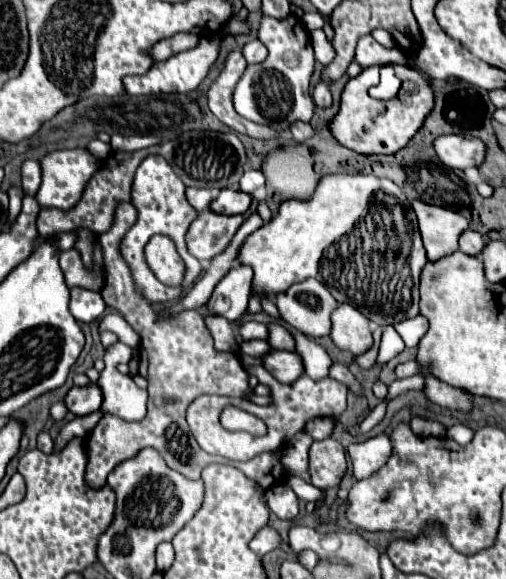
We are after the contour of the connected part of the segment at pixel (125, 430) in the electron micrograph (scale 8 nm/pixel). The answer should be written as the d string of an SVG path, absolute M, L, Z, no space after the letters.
M121 201L115 209L115 217L113 217L113 227L105 233L99 235L99 243L103 249L103 259L105 259L105 283L109 281L109 291L105 289L101 291L103 301L107 303L107 307L113 307L115 311L119 311L125 321L133 327L133 331L141 337L139 343L139 359L141 359L141 375L143 375L143 367L145 369L145 379L149 383L147 391L149 391L149 403L147 403L147 415L145 419L137 421L137 423L125 423L123 419L117 417L101 417L101 421L97 423L97 427L89 433L87 441L85 441L85 451L87 451L87 471L85 471L85 481L89 487L97 487L101 489L106 484L107 475L111 473L111 469L133 457L135 453L139 453L145 447L153 447L161 453L161 457L167 461L167 465L175 471L179 471L183 477L189 479L199 479L201 471L209 465L209 463L225 463L225 465L233 465L237 467L241 473L245 473L249 479L253 479L257 485L261 487L271 487L273 483L281 483L285 479L283 473L285 467L281 463L283 457L283 449L279 447L273 453L263 453L261 457L255 457L247 463L231 463L227 459L217 459L205 451L201 451L201 447L197 445L197 441L193 439L189 425L185 421L185 411L189 407L189 403L205 393L213 393L213 395L227 395L227 397L241 397L241 399L249 399L253 395L253 389L249 385L249 375L245 371L245 367L237 361L235 353L225 353L219 355L213 349L213 339L211 333L205 325L203 315L199 315L197 311L185 311L181 315L177 315L175 319L169 321L157 321L155 311L151 309L151 305L137 295L135 287L133 287L133 279L129 275L129 267L125 267L125 261L121 259L119 253L119 243L125 235L125 231L129 231L129 227L135 223L137 219L137 211L131 203Z

